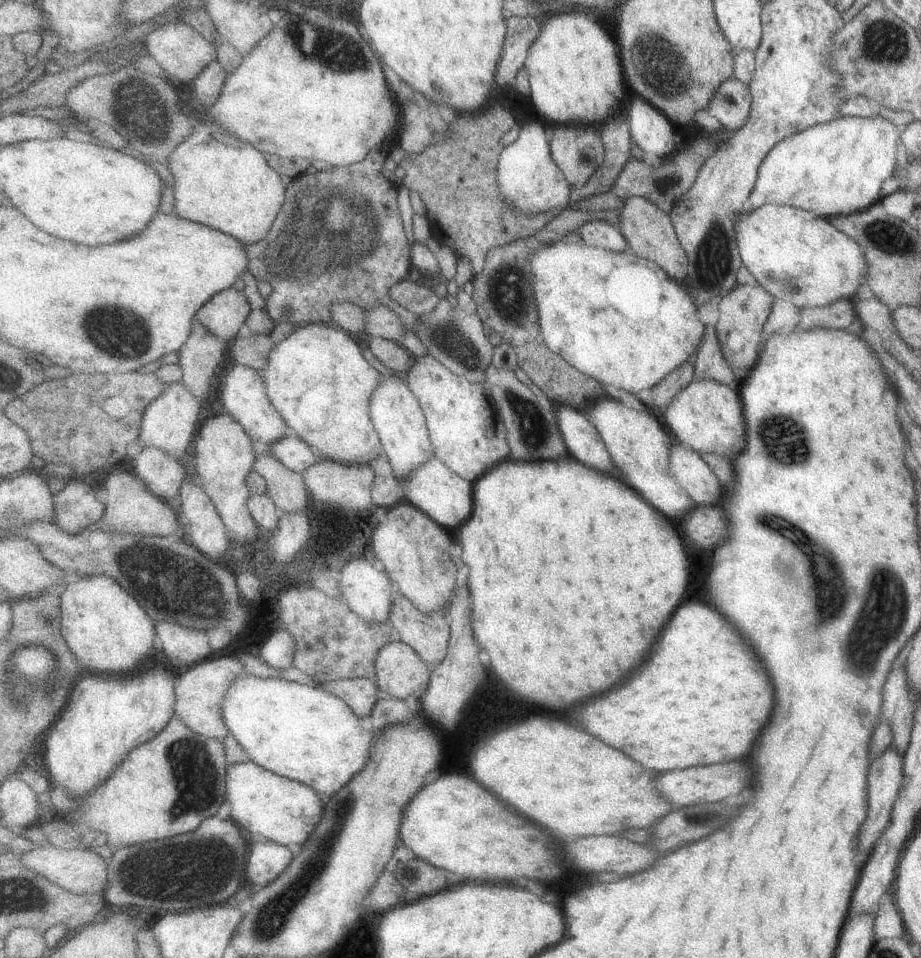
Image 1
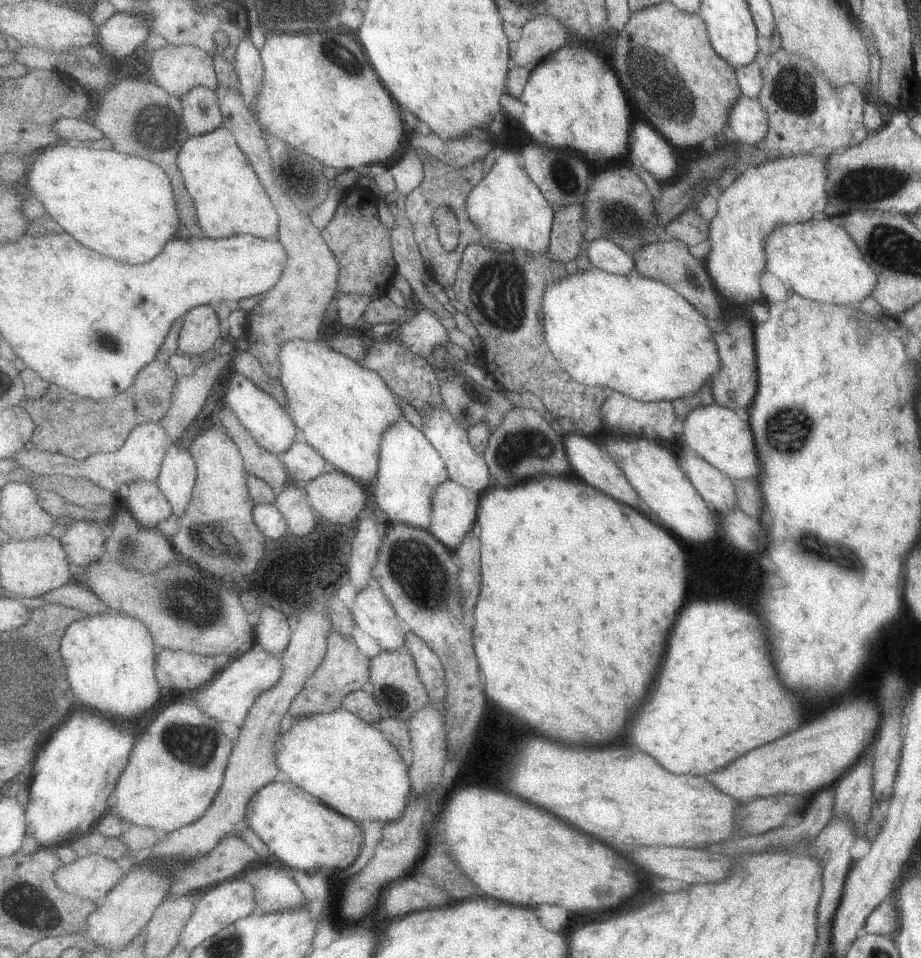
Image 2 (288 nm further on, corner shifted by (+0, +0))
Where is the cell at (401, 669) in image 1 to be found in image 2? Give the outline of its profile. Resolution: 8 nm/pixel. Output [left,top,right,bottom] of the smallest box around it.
[371,652,431,722]

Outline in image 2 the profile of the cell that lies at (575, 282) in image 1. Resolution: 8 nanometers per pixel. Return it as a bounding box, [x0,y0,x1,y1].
[545,268,721,404]

